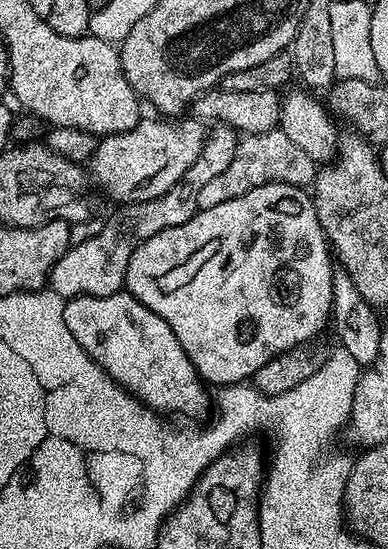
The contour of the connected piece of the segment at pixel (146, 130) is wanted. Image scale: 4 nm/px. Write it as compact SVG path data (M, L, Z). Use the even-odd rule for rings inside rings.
M195 118L155 119L141 119L130 130L103 137L86 165L95 187L97 184L105 188L109 198L117 200L117 205L150 202L166 194L166 190L184 179L186 170L194 166L194 158L202 154L206 139L205 121Z

